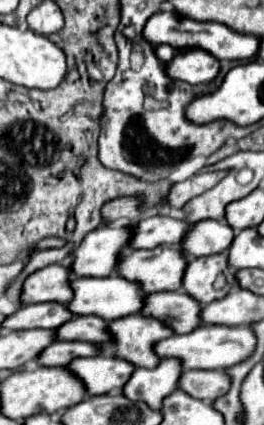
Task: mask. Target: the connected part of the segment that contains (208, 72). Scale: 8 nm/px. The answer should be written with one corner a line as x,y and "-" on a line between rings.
191,49
181,55
177,55
169,65
167,73
173,79
197,85
197,83
211,83
221,71
221,63
211,53
205,53
203,49

